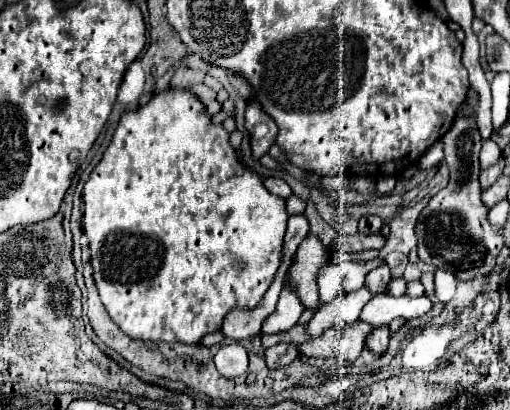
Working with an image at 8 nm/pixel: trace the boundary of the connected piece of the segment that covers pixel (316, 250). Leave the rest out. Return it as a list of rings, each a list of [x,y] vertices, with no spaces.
[[[309,234],[301,246],[297,248],[295,264],[289,270],[289,280],[295,282],[297,294],[303,300],[303,304],[311,310],[317,306],[317,270],[323,262],[329,260],[329,250],[313,236]]]

